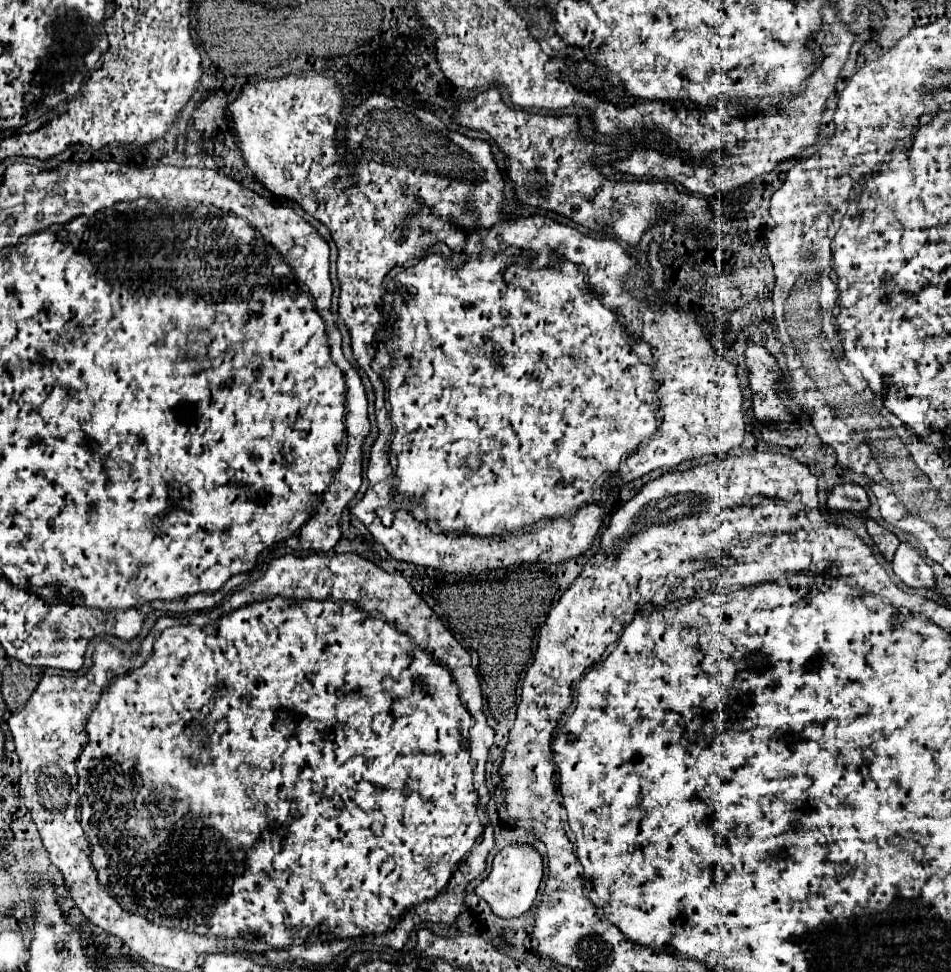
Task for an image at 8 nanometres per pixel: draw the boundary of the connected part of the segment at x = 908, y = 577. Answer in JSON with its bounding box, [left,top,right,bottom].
[893,543,935,589]

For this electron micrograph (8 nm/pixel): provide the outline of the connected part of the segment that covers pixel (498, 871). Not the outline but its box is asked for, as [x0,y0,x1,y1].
[475,845,543,917]

